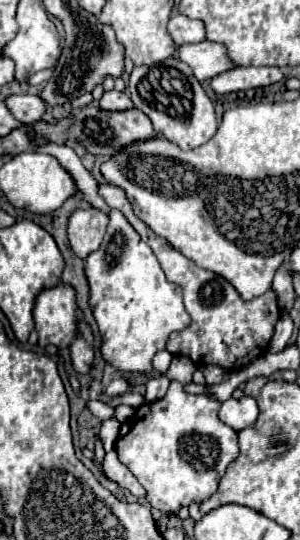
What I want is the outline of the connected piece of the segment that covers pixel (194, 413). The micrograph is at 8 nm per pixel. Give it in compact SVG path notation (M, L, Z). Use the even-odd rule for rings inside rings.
M171 381L169 391L163 399L141 405L135 415L121 425L119 437L115 441L117 457L145 487L151 507L177 515L181 507L203 503L217 491L217 483L225 475L225 469L239 457L237 431L233 431L219 419L219 409L221 401L207 395L191 395L179 381Z

